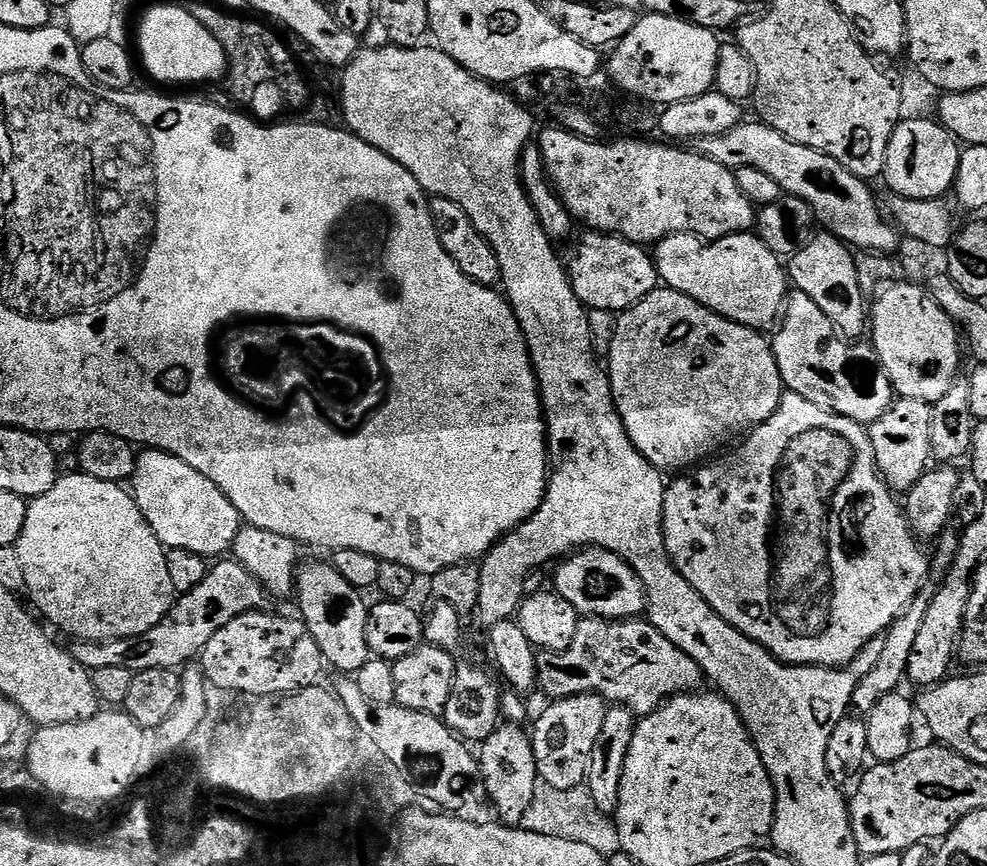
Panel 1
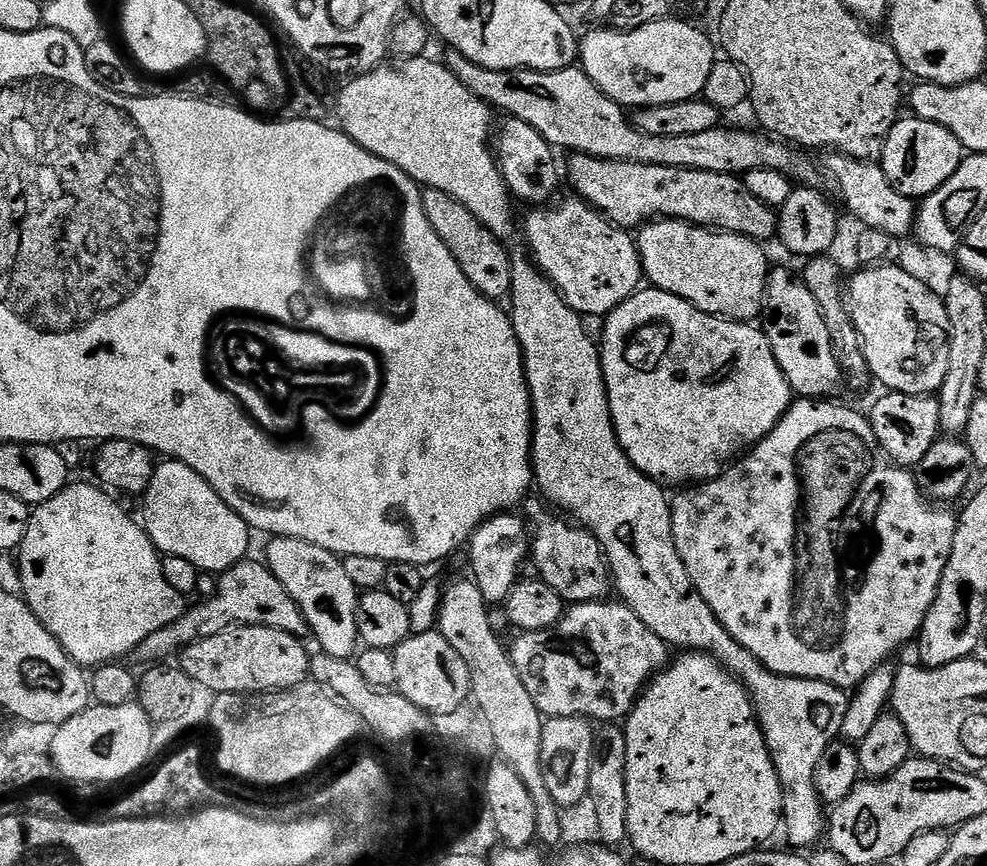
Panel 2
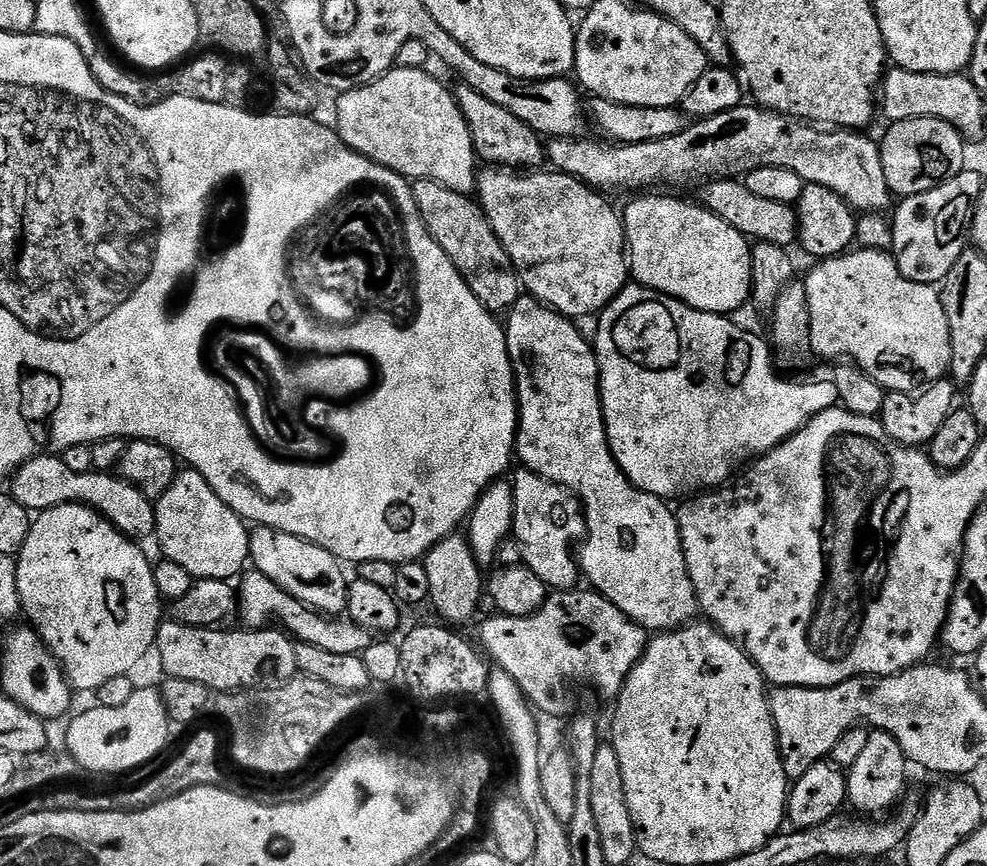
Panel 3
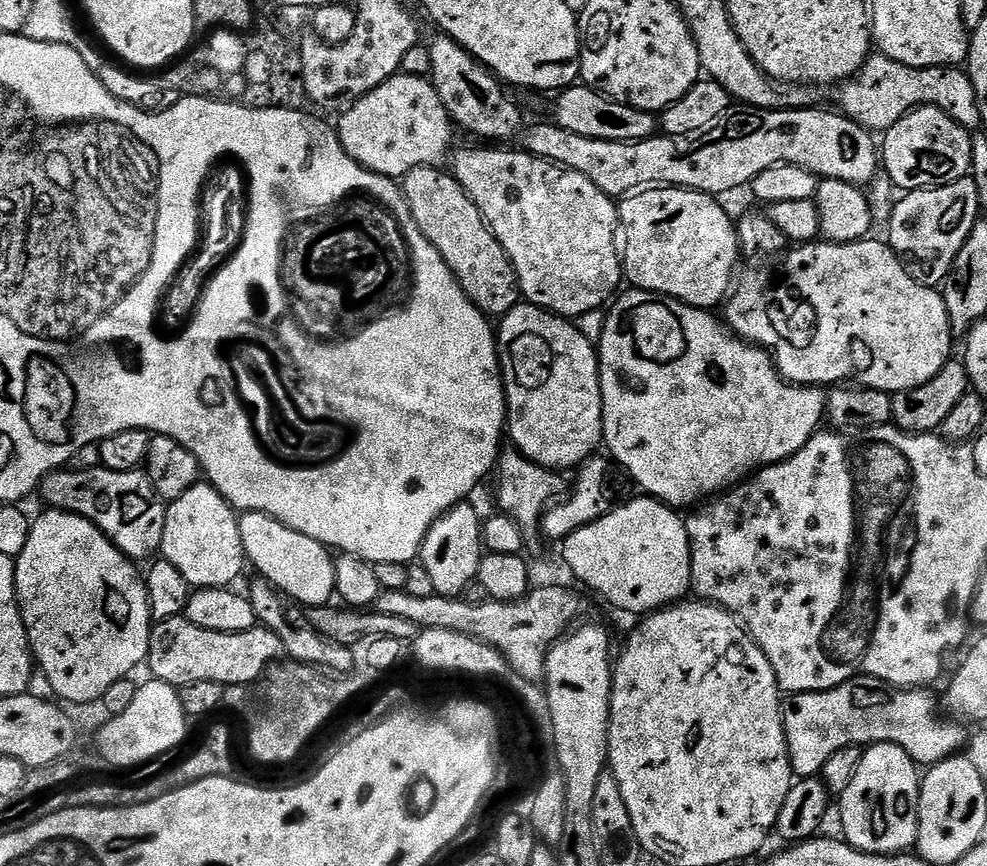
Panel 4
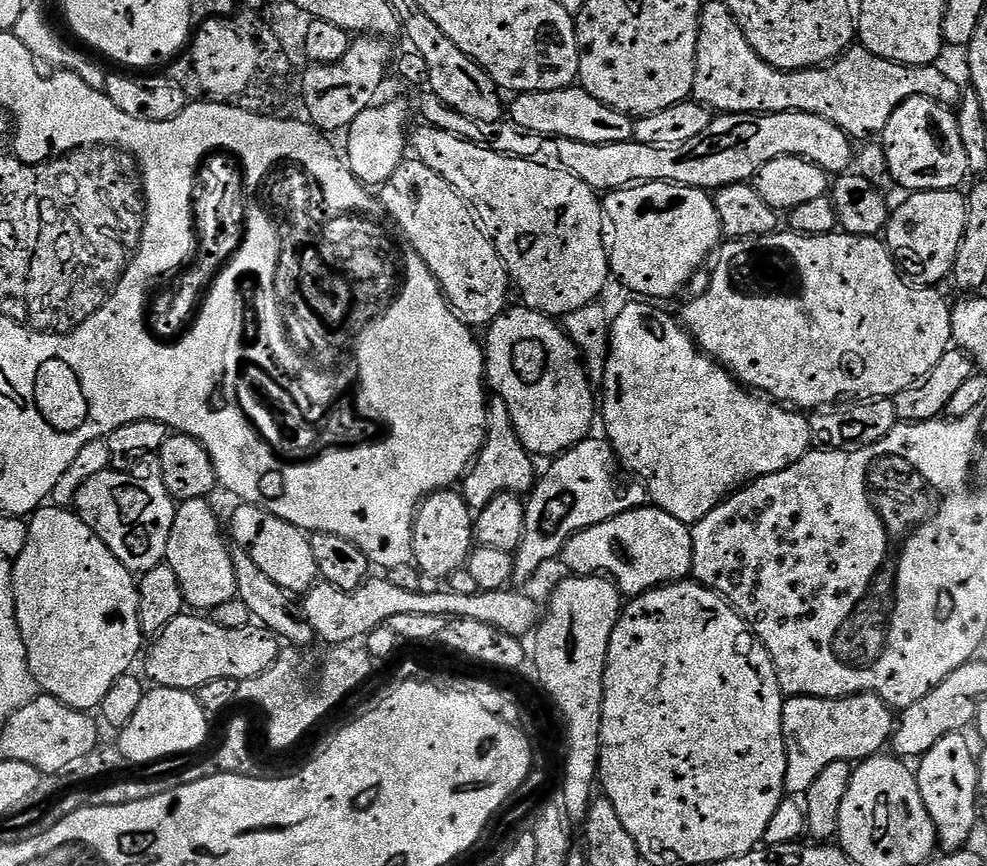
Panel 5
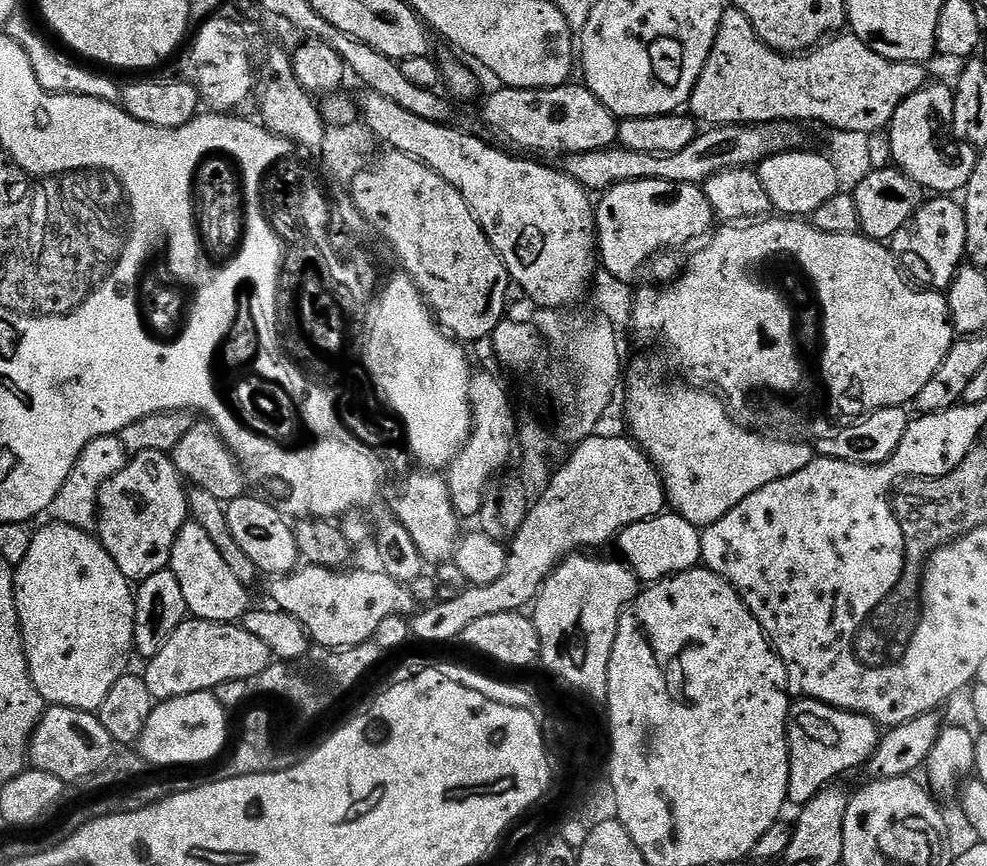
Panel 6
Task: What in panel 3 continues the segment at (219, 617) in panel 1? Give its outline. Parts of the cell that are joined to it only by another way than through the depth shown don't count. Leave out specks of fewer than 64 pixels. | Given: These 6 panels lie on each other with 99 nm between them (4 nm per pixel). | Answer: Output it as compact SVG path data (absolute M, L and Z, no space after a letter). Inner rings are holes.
M255 570L243 573L238 584L238 617L245 629L264 630L269 626L279 626L293 641L318 646L318 650L327 650L330 654L361 655L373 644L373 633L358 626L347 618L329 618L312 608L306 607L298 598L294 598L282 586L270 582L266 574Z

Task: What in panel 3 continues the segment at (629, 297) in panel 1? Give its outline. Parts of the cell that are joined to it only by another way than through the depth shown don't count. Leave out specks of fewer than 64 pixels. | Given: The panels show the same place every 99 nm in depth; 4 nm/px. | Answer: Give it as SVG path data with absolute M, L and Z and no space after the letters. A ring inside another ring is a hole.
M488 166L477 175L475 195L498 242L510 254L523 291L569 318L599 314L630 280L624 242L624 221L595 188L555 170L524 170Z

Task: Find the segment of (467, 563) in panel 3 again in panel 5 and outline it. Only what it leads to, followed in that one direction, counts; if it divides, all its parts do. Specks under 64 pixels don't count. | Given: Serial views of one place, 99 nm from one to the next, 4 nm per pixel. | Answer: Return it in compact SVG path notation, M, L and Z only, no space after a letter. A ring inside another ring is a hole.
M456 490L433 492L416 510L416 524L412 528L412 555L415 567L426 576L432 576L437 582L449 578L468 563L474 547L474 512L464 501L463 495Z

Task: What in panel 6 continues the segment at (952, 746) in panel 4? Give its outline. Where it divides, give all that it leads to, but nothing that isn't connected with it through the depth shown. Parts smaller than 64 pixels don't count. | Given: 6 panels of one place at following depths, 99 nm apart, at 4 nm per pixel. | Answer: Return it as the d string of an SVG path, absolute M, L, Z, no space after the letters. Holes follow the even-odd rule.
M797 699L788 709L788 757L790 782L788 804L803 806L824 788L835 776L851 768L863 769L880 744L881 729L875 720L858 712L847 712L820 700Z

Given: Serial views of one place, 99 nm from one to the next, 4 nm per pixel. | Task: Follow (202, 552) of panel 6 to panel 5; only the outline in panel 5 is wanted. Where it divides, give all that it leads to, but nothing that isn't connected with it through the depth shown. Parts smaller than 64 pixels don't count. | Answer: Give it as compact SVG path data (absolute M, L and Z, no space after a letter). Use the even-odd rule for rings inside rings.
M207 499L179 501L174 526L170 530L170 542L166 546L167 566L178 574L184 603L192 610L211 610L237 599L236 567L230 544L225 529L224 532L220 529L215 510L208 503Z

